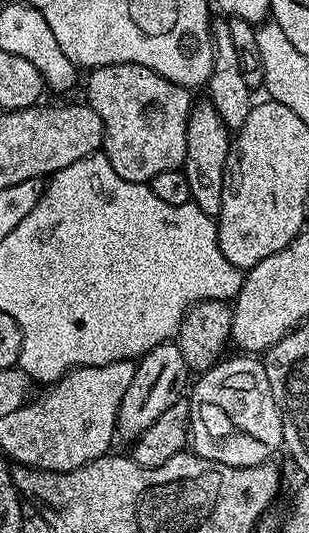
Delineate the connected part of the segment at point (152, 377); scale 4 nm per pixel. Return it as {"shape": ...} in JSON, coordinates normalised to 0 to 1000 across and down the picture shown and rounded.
{"shape":[[[563,640],[524,642],[508,645],[479,664],[437,679],[437,696],[430,698],[430,715],[417,719],[417,730],[405,734],[401,747],[392,749],[392,765],[379,773],[379,795],[372,805],[382,820],[434,826],[534,773],[560,758],[586,752],[579,739],[608,730],[612,696],[599,683],[599,668],[586,668],[586,653]]]}

